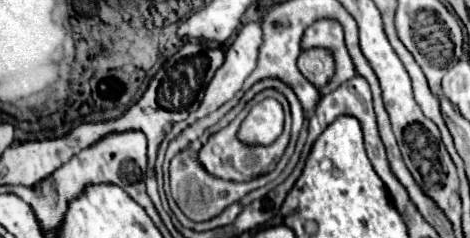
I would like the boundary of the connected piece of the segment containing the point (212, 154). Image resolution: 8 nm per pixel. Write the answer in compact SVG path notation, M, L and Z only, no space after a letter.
M273 89L259 93L253 101L247 103L247 107L245 107L245 109L243 109L243 111L241 111L241 113L239 113L239 115L237 115L237 117L235 117L225 129L213 133L213 135L207 139L207 143L199 149L199 153L197 153L197 161L205 167L207 173L211 173L213 177L219 177L219 179L227 179L227 181L249 181L249 179L261 177L261 175L265 175L265 173L269 173L269 171L275 169L275 165L279 163L279 159L281 159L281 155L285 153L285 147L287 147L287 143L289 143L289 131L291 131L289 111L287 111L285 131L283 131L283 135L281 135L271 147L239 147L239 139L235 139L235 131L239 129L239 121L245 119L249 107L255 105L255 103L259 103L259 101L265 99L265 97L277 97L277 99L279 99L279 93L273 91Z

